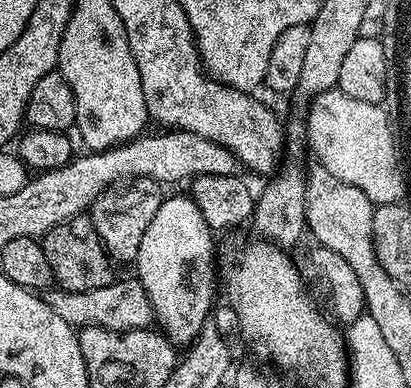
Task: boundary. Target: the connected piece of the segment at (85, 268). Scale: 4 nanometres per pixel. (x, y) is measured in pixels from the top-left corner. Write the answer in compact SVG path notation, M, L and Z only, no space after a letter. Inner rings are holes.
M90 215L74 216L71 220L53 226L42 236L41 243L54 283L66 292L97 290L101 286L109 286L116 279L117 272L111 269L113 261L103 249Z

